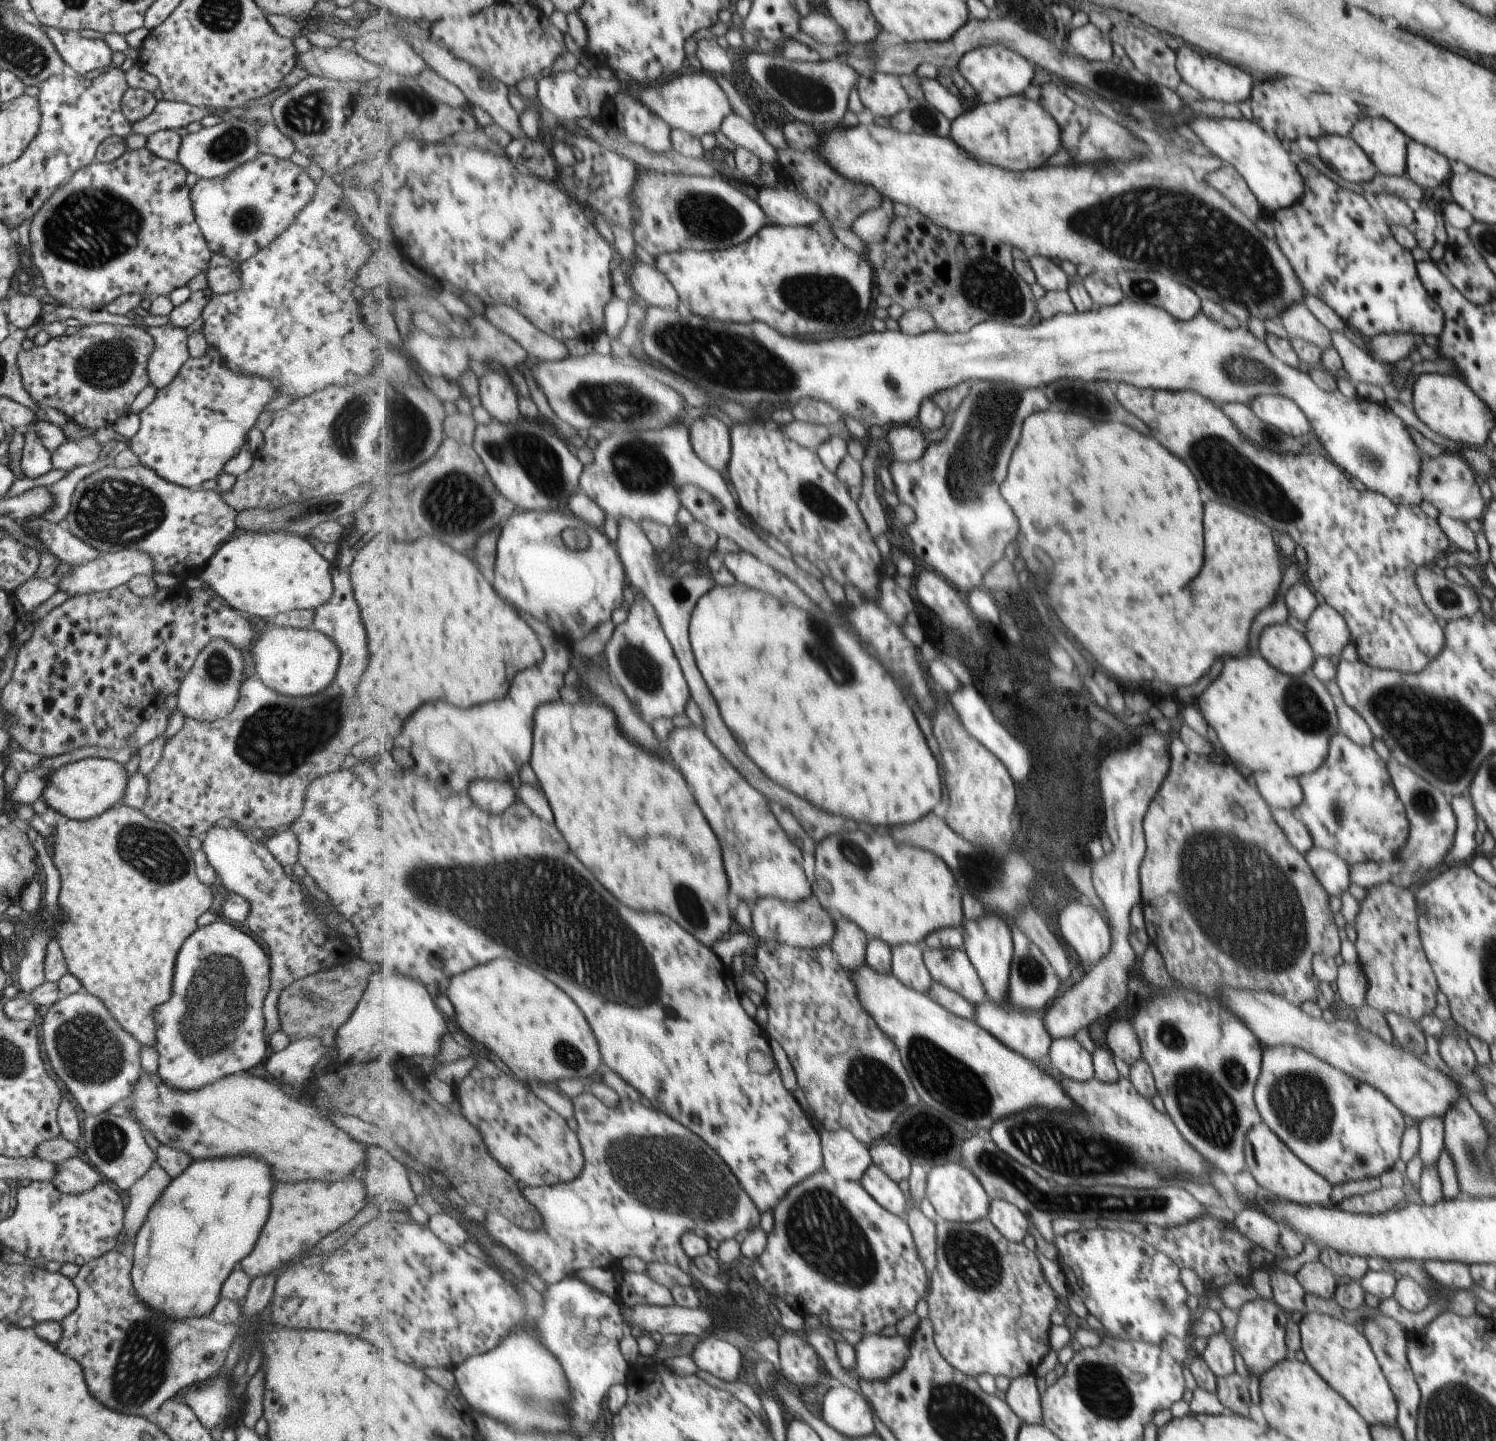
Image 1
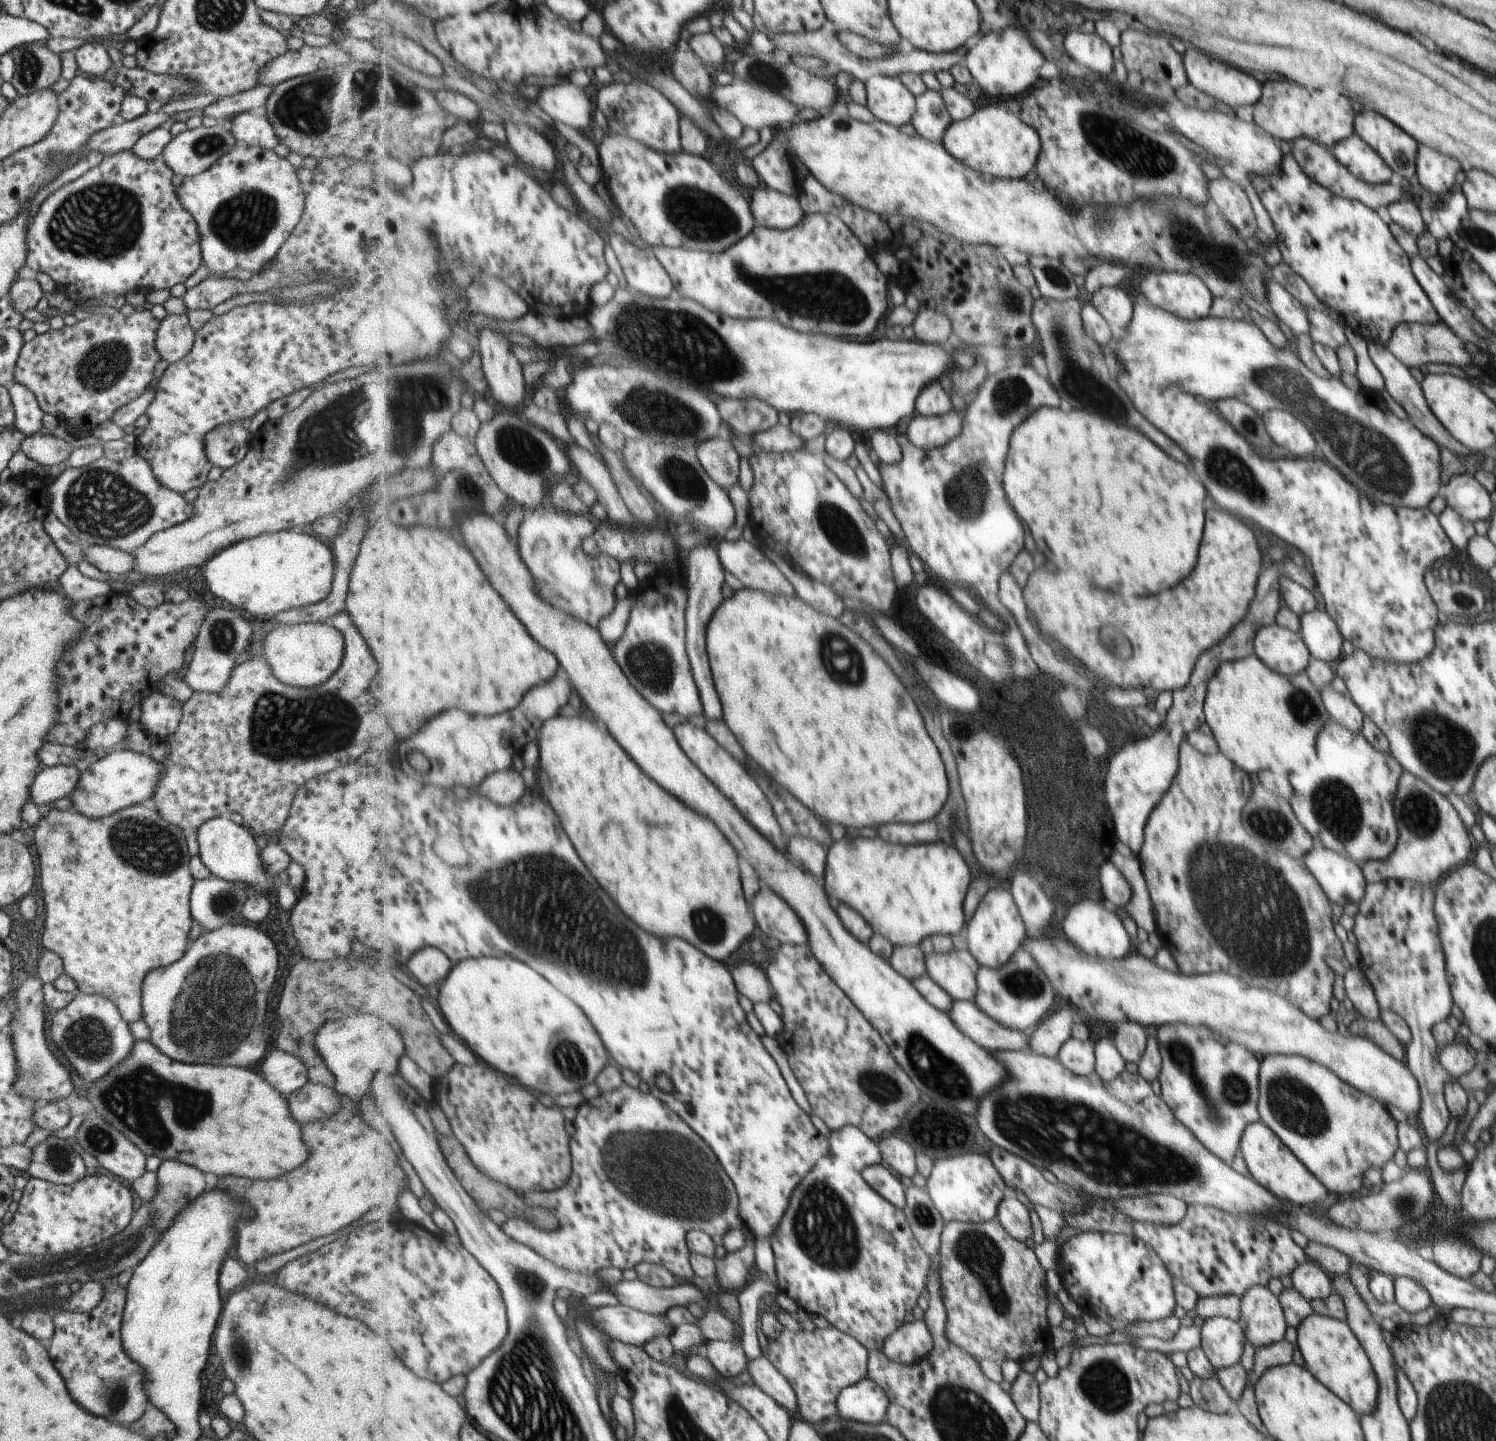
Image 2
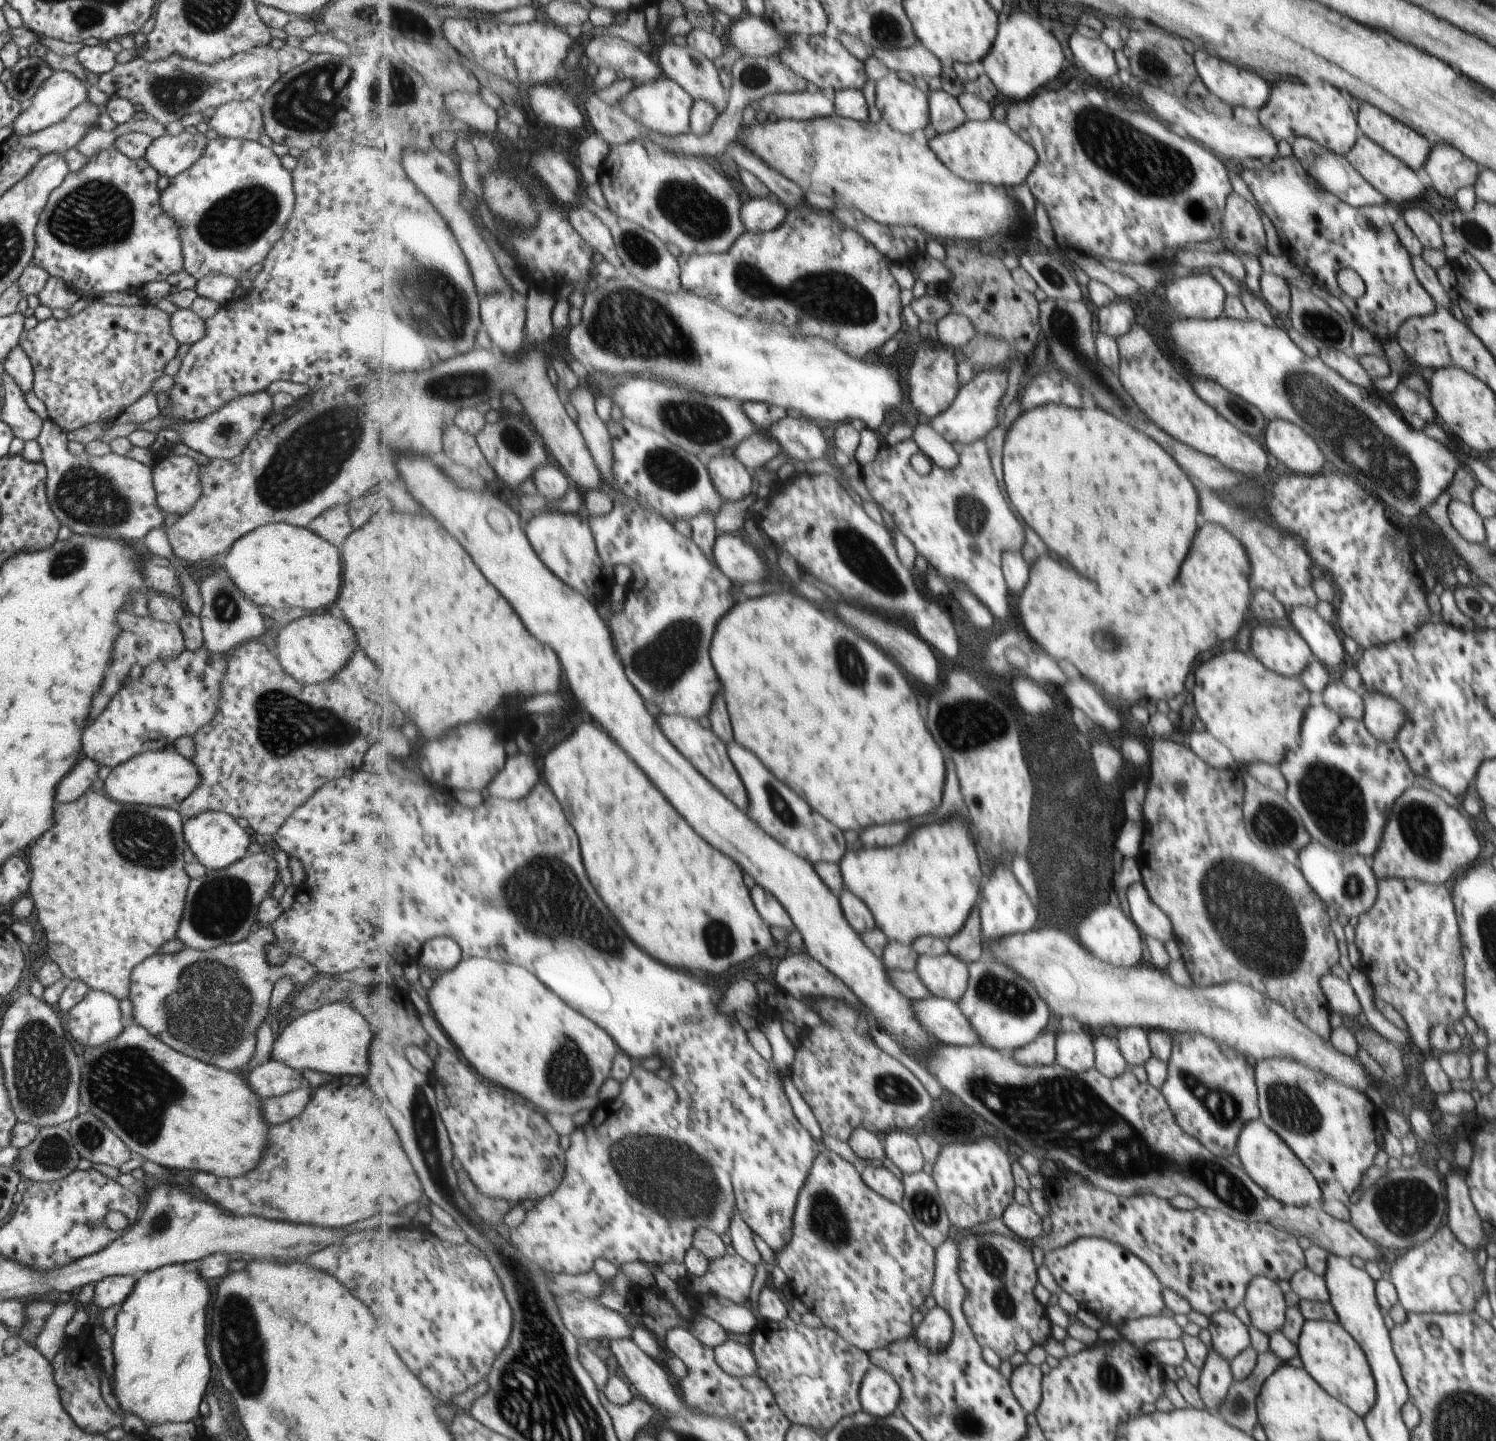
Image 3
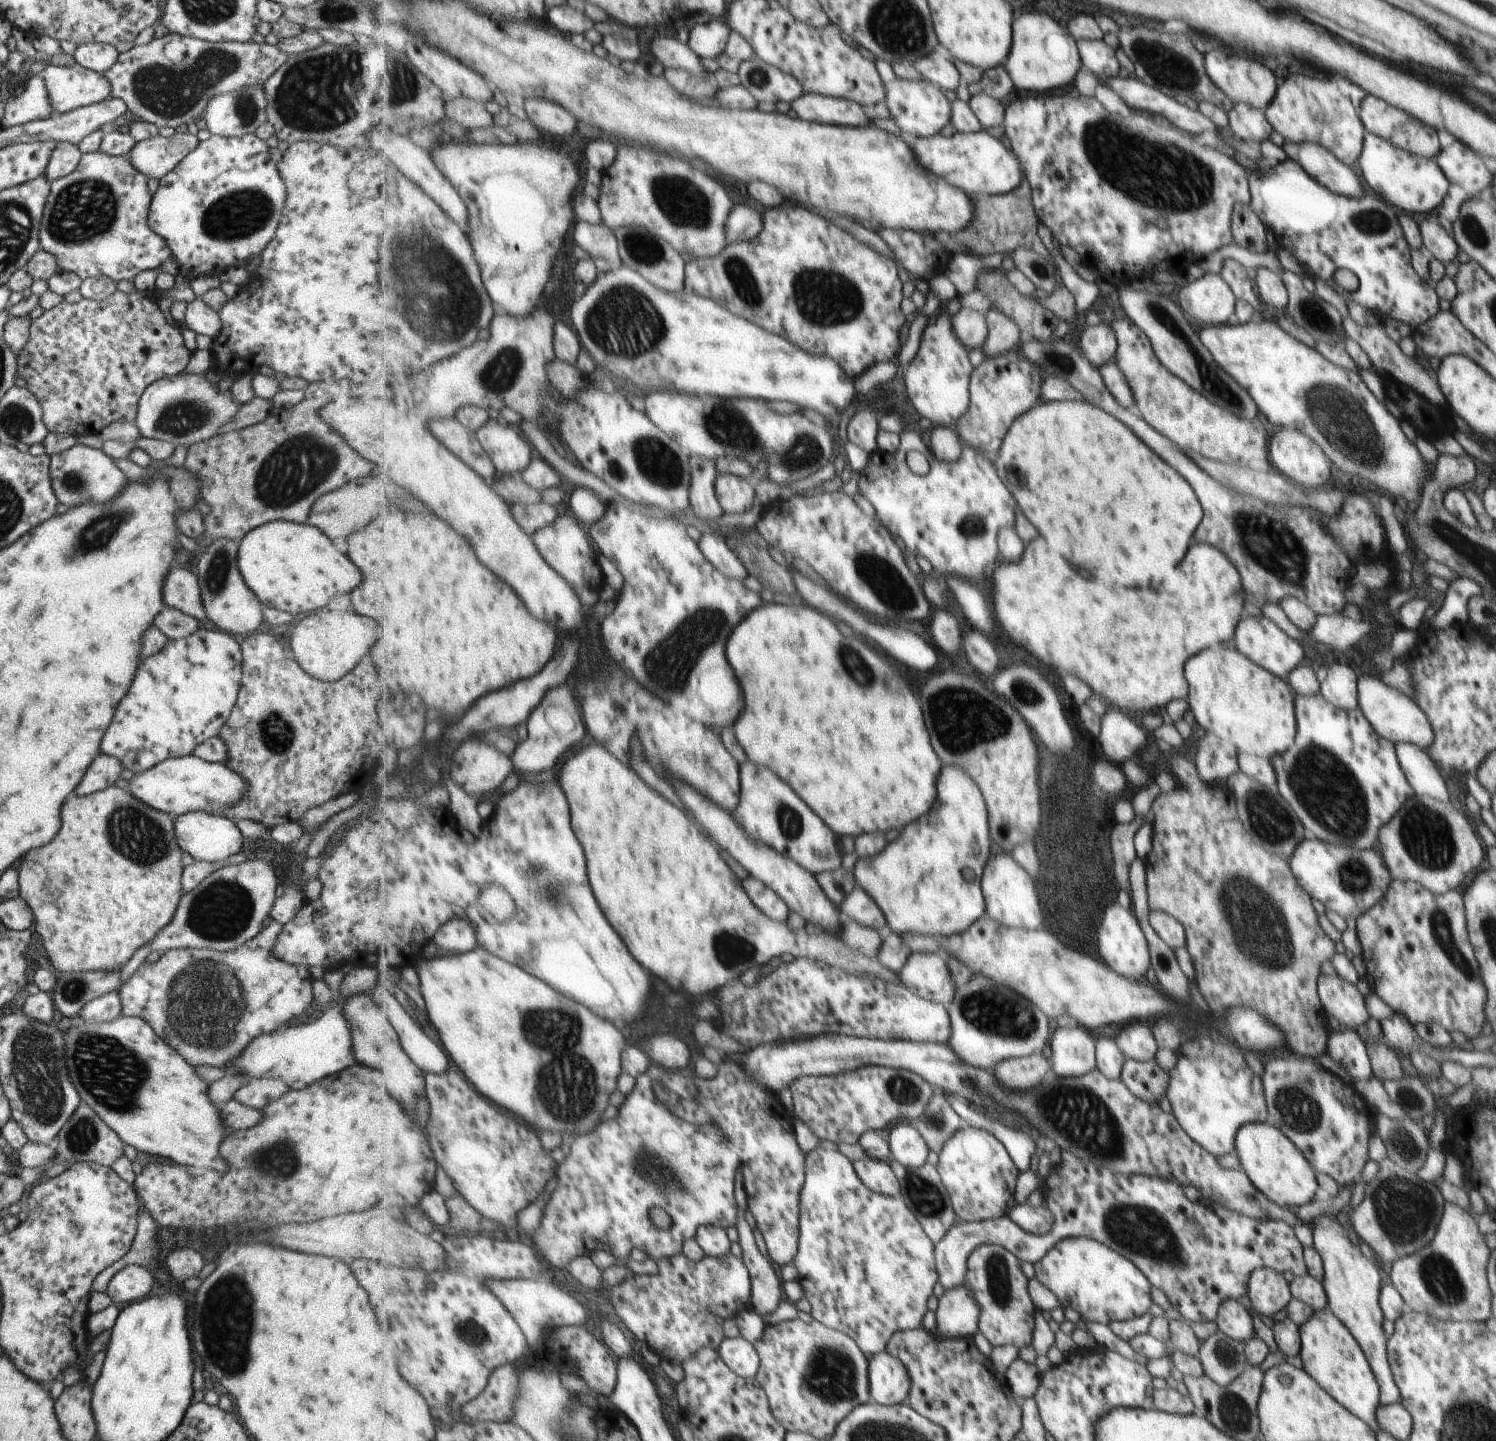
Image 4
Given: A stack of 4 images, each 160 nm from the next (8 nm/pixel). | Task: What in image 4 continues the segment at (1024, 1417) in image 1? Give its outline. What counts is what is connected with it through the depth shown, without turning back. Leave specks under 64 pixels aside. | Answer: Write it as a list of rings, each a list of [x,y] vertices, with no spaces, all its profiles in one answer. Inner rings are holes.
[[[1018,1356],[1008,1366],[1003,1375],[1006,1385],[1019,1400],[1035,1397],[1041,1384],[1041,1373],[1035,1364]]]

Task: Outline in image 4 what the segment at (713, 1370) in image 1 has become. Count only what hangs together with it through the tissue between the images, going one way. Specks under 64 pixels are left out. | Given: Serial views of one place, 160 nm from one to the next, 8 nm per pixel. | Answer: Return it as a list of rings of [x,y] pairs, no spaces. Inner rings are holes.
[[[726,1337],[719,1350],[727,1366],[739,1376],[755,1379],[762,1368],[762,1359],[754,1343],[745,1337]]]

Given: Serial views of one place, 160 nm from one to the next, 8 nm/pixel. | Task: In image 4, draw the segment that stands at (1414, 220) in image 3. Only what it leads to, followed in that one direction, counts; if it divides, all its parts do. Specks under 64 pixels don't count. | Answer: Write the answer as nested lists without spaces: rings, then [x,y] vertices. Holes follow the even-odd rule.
[[[1424,220],[1418,225],[1423,249],[1441,264],[1455,263],[1458,246],[1436,222]]]

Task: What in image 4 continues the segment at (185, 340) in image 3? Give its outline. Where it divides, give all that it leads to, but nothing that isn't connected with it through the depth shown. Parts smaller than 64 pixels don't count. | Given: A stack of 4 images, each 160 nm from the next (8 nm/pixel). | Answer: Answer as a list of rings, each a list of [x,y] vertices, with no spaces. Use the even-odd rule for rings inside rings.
[[[195,296],[185,307],[184,324],[188,330],[193,330],[195,334],[206,334],[212,338],[219,332],[221,321],[218,311],[214,311],[199,296]]]

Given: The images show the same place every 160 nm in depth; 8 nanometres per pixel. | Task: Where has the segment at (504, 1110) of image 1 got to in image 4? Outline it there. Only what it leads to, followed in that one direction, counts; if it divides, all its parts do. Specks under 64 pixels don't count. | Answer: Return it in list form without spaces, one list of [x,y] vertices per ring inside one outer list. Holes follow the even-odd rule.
[[[461,1070],[426,1074],[431,1114],[429,1141],[436,1161],[447,1172],[457,1194],[465,1198],[471,1206],[503,1228],[517,1228],[519,1212],[539,1198],[547,1182],[557,1175],[559,1164],[551,1158],[549,1151],[543,1150],[541,1140],[533,1130],[529,1130],[521,1122],[515,1122],[515,1116],[511,1112],[501,1110],[499,1114],[499,1106],[475,1089]]]

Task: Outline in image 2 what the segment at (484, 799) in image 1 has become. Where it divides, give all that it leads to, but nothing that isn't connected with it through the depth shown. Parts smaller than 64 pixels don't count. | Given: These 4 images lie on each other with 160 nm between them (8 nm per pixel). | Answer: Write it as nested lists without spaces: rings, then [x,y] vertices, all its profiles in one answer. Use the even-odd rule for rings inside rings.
[[[505,770],[499,774],[491,774],[479,787],[479,793],[487,796],[491,802],[501,806],[517,805],[526,797],[525,780],[517,770]]]

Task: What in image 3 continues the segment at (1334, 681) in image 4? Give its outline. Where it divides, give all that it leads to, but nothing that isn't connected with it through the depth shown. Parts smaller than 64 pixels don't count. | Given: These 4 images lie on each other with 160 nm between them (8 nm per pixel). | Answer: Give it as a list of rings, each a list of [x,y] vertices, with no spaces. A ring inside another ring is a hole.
[[[1342,681],[1329,682],[1322,690],[1323,704],[1343,717],[1362,718],[1364,709],[1360,694],[1349,689]]]

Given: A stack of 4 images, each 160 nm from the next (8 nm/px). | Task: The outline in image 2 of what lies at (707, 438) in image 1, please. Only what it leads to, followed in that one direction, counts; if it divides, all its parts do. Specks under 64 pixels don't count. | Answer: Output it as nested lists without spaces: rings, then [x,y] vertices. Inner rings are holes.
[[[724,435],[701,442],[697,446],[698,458],[707,473],[727,490],[739,484],[741,456]]]

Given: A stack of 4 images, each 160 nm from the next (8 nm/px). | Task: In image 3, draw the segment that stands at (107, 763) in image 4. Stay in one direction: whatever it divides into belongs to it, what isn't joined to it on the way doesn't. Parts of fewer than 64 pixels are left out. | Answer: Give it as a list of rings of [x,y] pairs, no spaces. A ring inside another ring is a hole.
[[[81,756],[77,764],[63,777],[55,790],[55,800],[66,803],[79,798],[91,783],[97,780],[97,766],[94,760]]]

